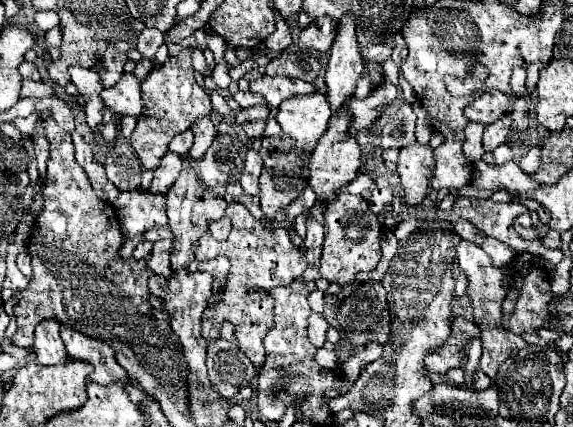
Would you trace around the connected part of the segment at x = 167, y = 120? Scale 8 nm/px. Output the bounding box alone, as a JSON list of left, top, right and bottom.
[129,46,211,170]

